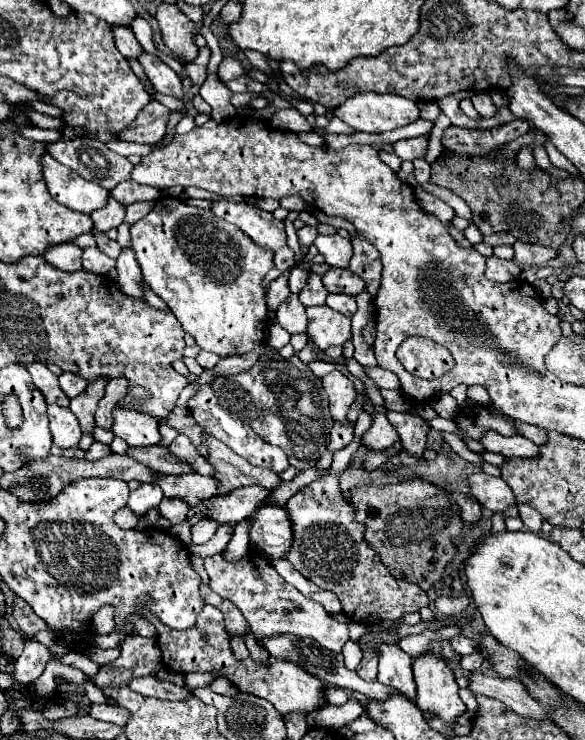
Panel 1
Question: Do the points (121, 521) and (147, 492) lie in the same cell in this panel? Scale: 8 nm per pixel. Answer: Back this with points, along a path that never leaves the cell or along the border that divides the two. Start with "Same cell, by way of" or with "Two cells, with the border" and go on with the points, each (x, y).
Two cells, with the border (127, 506), (134, 512), (134, 515), (137, 515), (140, 518)

